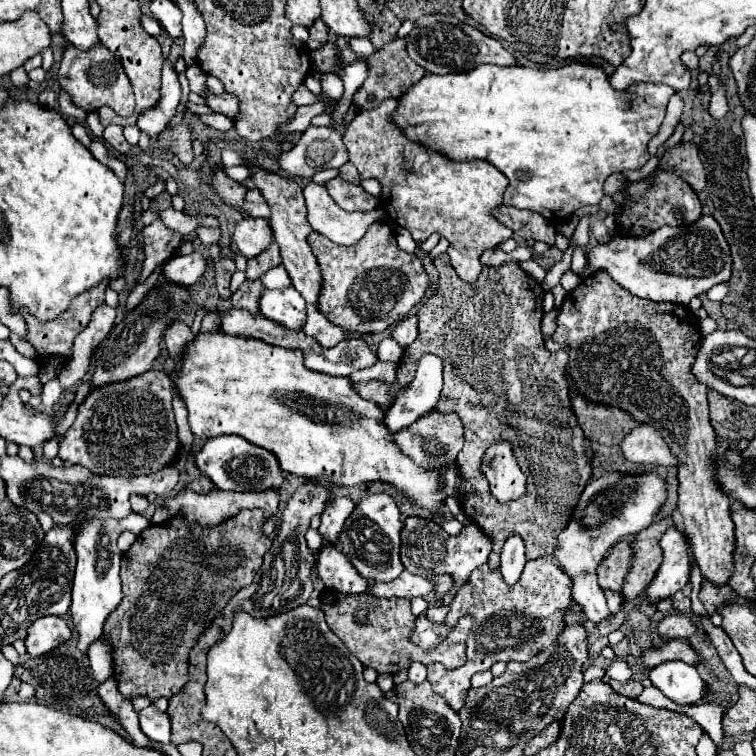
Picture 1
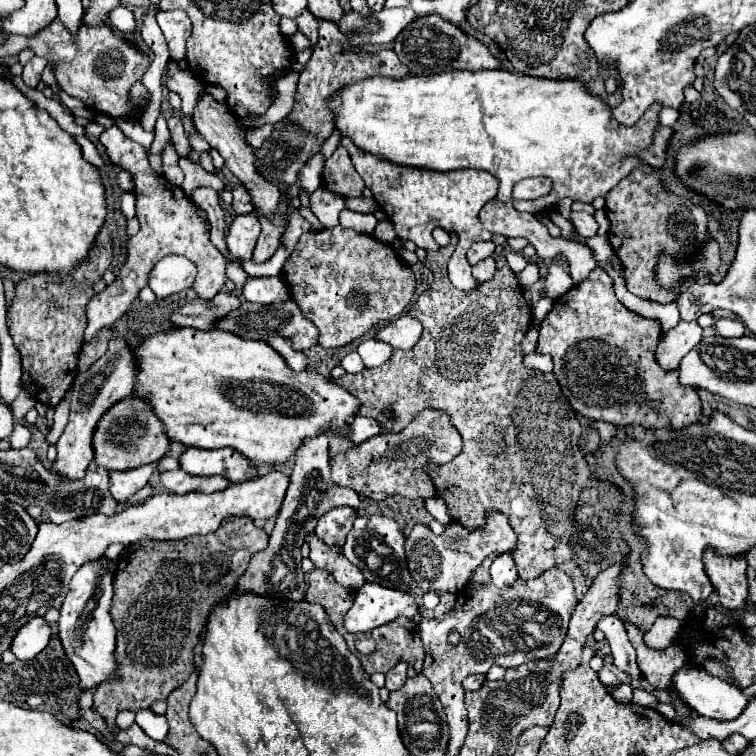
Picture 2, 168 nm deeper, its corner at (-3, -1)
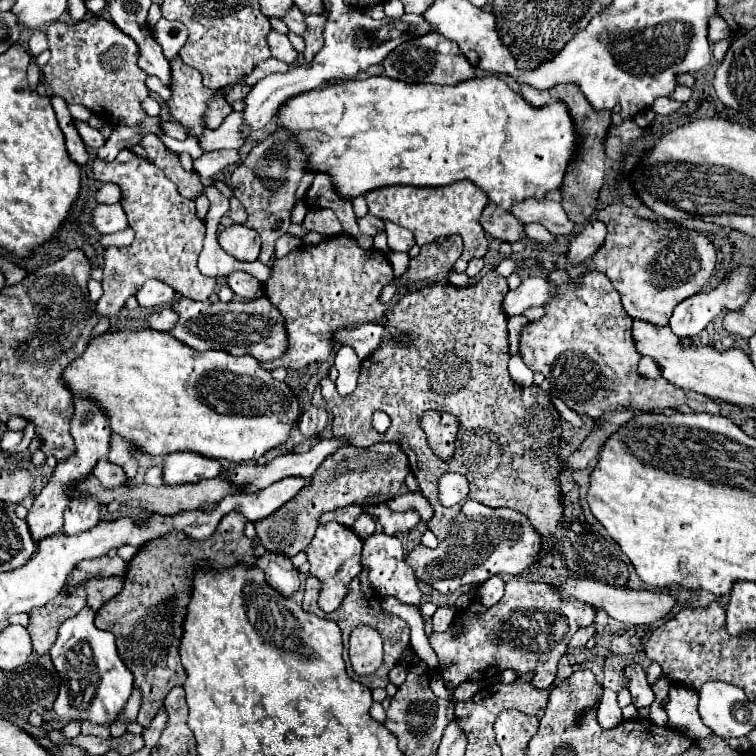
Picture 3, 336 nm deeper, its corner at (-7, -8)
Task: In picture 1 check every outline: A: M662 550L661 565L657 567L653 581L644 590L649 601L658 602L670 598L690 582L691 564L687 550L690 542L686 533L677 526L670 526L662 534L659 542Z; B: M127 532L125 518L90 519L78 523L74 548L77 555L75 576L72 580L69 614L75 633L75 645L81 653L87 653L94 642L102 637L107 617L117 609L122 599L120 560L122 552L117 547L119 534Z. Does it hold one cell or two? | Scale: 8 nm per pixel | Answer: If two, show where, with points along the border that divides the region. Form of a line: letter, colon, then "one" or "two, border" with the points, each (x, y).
A: one
B: one

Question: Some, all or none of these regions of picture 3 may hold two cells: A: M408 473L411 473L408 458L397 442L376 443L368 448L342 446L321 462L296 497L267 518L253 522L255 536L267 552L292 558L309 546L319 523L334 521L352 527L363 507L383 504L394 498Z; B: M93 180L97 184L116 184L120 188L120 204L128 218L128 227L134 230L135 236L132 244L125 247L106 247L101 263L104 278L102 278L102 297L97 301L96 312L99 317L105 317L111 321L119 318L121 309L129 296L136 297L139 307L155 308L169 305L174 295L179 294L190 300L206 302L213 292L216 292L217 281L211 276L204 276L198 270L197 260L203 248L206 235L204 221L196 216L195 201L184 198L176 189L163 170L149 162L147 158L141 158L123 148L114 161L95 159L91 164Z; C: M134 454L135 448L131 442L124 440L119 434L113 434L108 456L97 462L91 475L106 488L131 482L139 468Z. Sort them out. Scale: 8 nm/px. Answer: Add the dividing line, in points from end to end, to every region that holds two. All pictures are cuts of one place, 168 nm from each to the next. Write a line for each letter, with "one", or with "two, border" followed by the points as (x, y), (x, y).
A: two, border (362, 507), (351, 504), (324, 511), (319, 516), (319, 522)
B: two, border (177, 293), (163, 281), (151, 278), (135, 292), (135, 295)
C: two, border (106, 458), (123, 472), (128, 481)

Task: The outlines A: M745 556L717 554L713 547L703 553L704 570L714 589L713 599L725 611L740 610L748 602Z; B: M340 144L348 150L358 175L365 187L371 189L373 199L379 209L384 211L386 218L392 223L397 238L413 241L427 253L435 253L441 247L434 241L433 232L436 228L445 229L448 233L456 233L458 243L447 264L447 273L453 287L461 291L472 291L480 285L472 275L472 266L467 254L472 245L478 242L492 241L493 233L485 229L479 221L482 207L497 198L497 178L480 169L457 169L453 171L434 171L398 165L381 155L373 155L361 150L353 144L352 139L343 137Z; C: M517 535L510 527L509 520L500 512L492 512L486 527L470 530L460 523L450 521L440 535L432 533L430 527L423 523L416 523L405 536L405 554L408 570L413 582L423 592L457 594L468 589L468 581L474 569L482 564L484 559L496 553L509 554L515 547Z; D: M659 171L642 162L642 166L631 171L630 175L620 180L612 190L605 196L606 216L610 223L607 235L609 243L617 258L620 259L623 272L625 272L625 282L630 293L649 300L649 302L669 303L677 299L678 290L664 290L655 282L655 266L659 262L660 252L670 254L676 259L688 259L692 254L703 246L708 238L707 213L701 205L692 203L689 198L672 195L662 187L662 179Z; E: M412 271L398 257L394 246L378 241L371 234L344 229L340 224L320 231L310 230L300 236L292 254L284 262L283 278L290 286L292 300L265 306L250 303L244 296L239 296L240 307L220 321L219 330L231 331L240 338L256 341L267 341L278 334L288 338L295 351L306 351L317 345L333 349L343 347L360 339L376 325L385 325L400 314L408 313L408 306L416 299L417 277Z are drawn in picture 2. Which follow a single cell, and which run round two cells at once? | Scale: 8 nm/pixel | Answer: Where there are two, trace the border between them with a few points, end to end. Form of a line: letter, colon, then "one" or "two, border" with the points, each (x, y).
A: one
B: one
C: one
D: one
E: two, border (292, 300), (317, 329), (319, 334), (317, 341), (319, 344)

